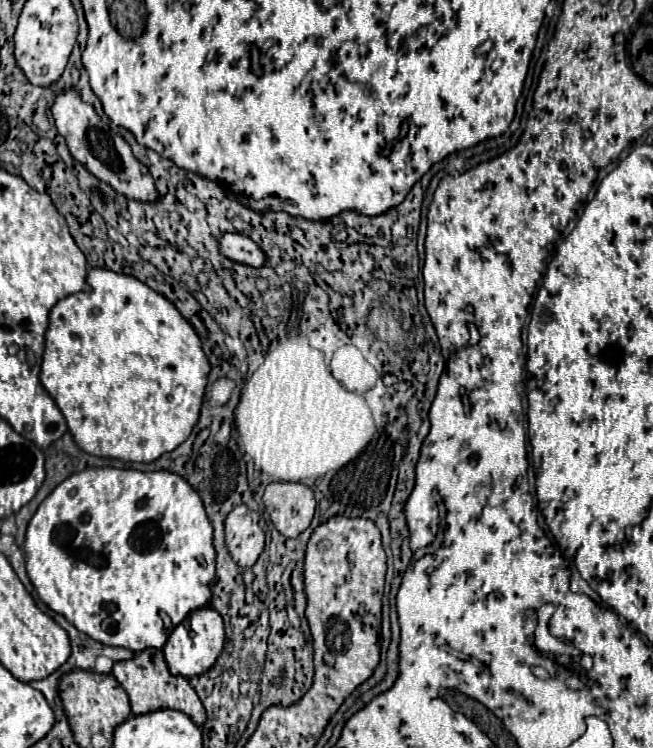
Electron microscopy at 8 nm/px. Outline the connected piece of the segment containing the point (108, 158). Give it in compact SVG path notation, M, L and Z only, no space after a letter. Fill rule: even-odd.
M75 88L63 90L55 96L51 114L55 118L55 128L57 128L59 136L63 136L69 146L71 156L77 162L81 162L91 174L95 174L99 180L111 184L119 194L123 194L127 198L141 200L141 202L157 200L157 190L155 190L155 184L153 184L153 178L151 178L147 166L143 166L133 156L131 146L119 134L111 132L111 128L99 118L95 108L81 100L81 96Z

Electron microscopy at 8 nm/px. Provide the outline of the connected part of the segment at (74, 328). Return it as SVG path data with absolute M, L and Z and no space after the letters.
M91 268L87 272L87 286L89 290L69 294L63 300L59 300L51 312L49 312L49 326L45 332L45 352L43 352L43 364L41 364L41 384L45 390L51 394L51 398L57 402L59 410L63 412L69 432L73 434L77 446L85 450L87 454L93 456L103 456L103 458L117 458L125 462L153 462L161 454L175 450L181 442L185 442L193 430L193 426L199 420L199 410L203 402L203 392L207 386L207 376L209 376L209 360L203 354L201 340L193 326L179 314L179 310L159 292L151 290L147 284L137 280L135 276L129 274L117 274L107 268Z

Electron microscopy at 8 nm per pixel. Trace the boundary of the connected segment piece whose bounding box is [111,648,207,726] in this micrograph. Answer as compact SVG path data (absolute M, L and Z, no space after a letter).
M147 648L147 650L137 652L131 660L115 662L111 674L125 688L125 692L131 700L133 714L147 714L147 712L153 712L159 708L173 708L173 710L185 712L197 726L201 726L207 720L205 708L203 708L197 692L193 690L193 686L189 684L189 680L185 676L175 676L169 672L163 650L159 650L159 648Z

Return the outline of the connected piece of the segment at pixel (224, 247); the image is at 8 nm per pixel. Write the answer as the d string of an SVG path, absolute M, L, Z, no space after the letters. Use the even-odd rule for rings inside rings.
M223 234L221 236L221 254L233 262L243 262L247 266L263 266L263 250L245 234Z

